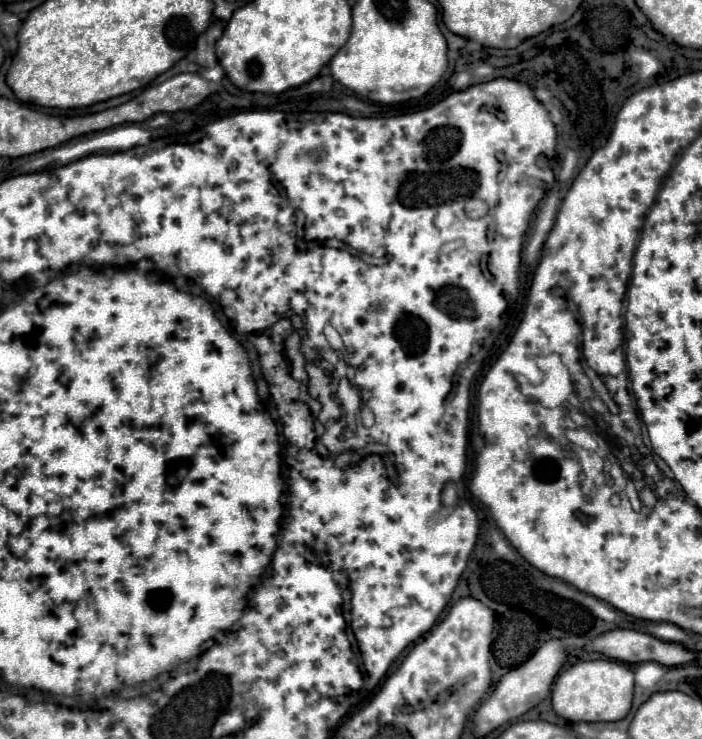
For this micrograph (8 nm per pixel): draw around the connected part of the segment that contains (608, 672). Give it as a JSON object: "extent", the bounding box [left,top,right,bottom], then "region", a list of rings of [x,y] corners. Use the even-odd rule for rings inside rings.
{"extent":[553,660,633,722],"region":[[[615,660],[577,662],[561,672],[553,686],[553,710],[569,722],[617,722],[631,710],[633,672]]]}

